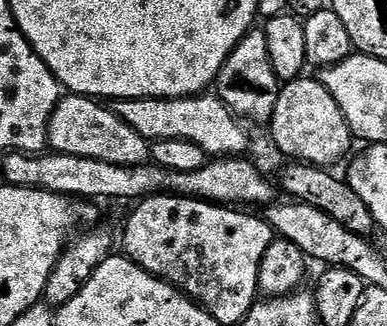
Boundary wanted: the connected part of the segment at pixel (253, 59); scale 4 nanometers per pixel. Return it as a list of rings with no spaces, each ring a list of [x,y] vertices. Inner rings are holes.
[[[252,29],[232,49],[232,53],[224,61],[216,80],[216,94],[228,105],[233,115],[247,124],[269,124],[272,113],[276,113],[276,101],[280,97],[283,84],[276,77],[276,69],[272,69],[272,61],[268,57],[268,37],[265,30]]]

